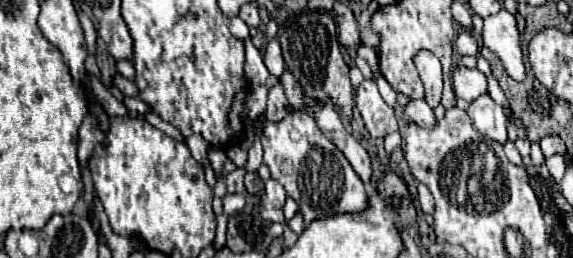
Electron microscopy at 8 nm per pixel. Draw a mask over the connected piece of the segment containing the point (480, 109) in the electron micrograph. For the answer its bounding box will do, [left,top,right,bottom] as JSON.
[467,93,507,143]

